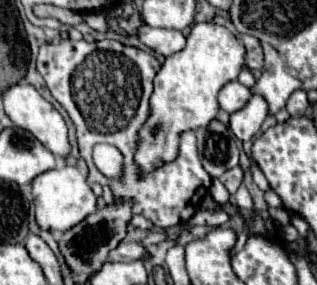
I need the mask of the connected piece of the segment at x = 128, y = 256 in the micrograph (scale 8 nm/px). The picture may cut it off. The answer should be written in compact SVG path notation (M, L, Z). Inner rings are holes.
M121 242L113 252L111 252L111 260L113 262L133 262L133 260L145 260L149 258L151 254L141 246L141 244L135 244L135 242Z

